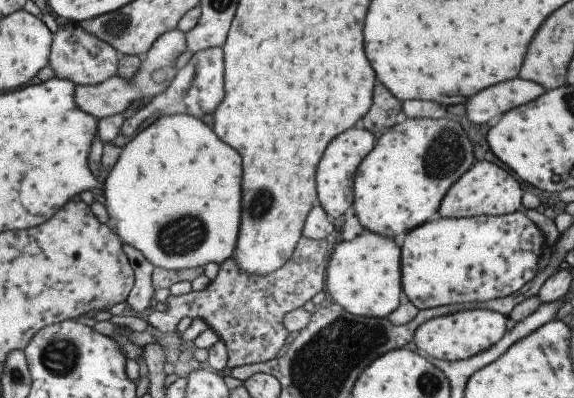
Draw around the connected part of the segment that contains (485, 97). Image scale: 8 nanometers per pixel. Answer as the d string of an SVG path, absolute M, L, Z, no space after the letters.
M518 77L498 82L465 103L466 117L472 123L492 124L509 109L534 101L544 92L540 84Z

